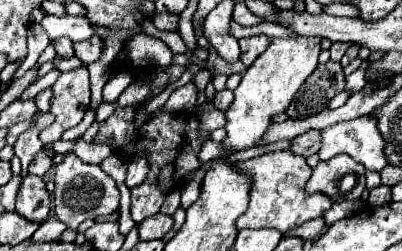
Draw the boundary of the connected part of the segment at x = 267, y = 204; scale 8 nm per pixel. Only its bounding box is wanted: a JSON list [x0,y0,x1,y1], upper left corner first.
[237,150,333,234]

